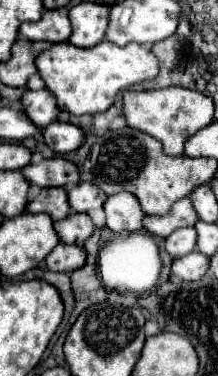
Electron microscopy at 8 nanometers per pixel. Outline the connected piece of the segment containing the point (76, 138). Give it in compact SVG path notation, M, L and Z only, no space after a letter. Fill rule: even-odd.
M54 121L42 131L42 135L44 135L46 145L56 153L70 153L86 143L86 133L78 125L72 125L72 123Z

